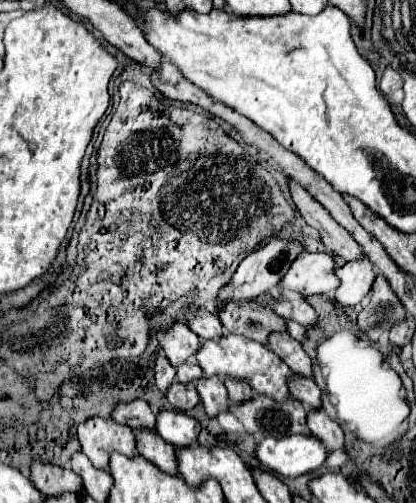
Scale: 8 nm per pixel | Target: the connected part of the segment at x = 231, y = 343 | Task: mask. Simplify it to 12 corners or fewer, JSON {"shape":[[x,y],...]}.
{"shape":[[223,333],[201,341],[205,375],[249,379],[253,391],[289,397],[293,371],[265,345]]}

